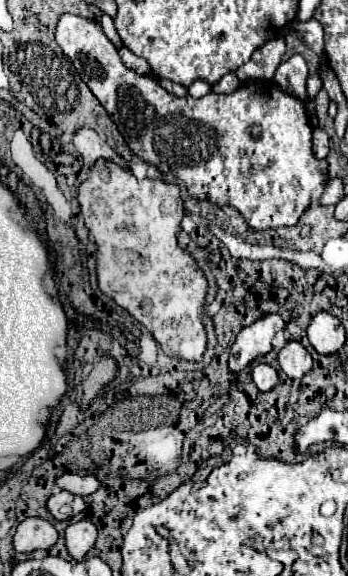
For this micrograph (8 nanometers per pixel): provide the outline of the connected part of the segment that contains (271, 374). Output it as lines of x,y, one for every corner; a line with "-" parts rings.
256,364
252,370
252,380
260,392
270,392
278,384
278,372
268,364

